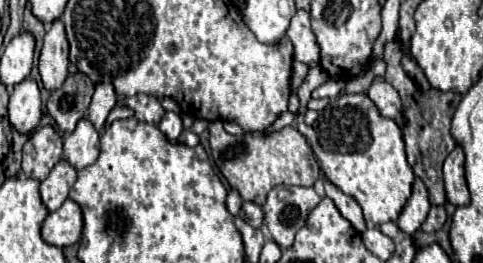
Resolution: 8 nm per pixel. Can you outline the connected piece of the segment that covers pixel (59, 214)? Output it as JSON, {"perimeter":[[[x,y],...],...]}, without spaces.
{"perimeter":[[[66,200],[58,210],[50,212],[42,224],[42,238],[54,246],[70,246],[82,236],[82,210],[74,200]]]}

